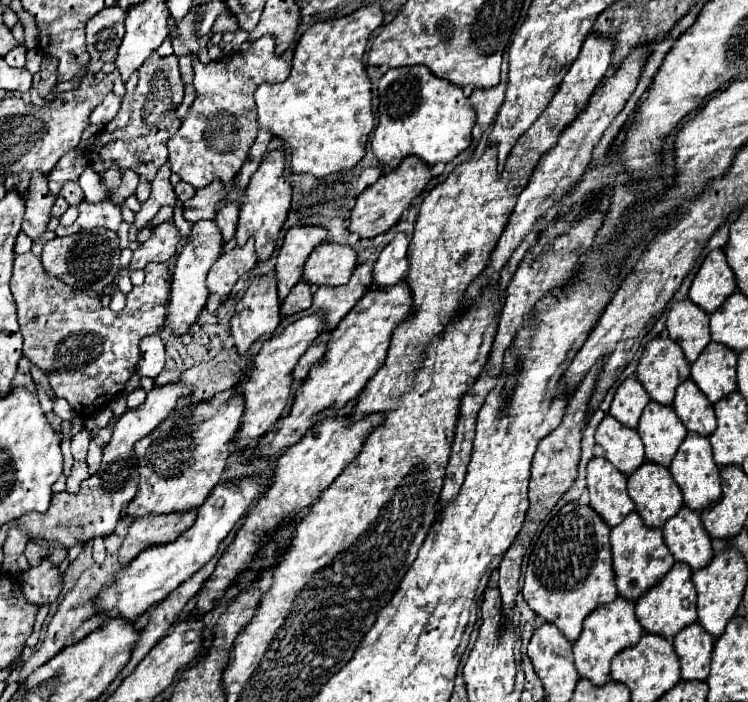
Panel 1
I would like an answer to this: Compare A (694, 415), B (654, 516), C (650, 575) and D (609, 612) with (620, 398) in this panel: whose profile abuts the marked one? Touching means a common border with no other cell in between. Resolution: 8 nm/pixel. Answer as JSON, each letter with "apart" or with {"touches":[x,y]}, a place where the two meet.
{"A":"apart","B":"apart","C":"apart","D":"apart"}

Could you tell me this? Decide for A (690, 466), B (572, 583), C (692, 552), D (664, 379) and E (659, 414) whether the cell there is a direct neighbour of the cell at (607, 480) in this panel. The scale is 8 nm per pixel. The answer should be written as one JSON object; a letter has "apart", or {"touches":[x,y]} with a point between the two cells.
{"A":"apart","B":{"touches":[599,516]},"C":"apart","D":"apart","E":"apart"}

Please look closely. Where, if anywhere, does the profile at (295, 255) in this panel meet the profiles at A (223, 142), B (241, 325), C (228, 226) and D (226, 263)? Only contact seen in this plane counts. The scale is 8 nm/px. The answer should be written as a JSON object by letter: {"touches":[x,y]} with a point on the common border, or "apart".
{"A":"apart","B":{"touches":[276,286]},"C":"apart","D":"apart"}

